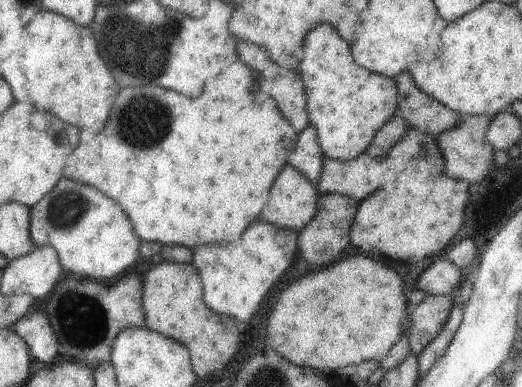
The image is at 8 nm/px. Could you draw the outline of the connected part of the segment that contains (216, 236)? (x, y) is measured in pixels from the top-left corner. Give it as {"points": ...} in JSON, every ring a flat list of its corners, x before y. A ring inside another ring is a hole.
{"points":[[236,60,232,66,228,66,224,70,224,78,220,76,220,78,206,80,204,90,202,90,202,94,198,98,186,98,186,96,180,96,180,94,176,94,172,90,164,90,160,86,122,88,118,92,118,98,116,98,114,106,112,106,110,118,106,122,106,128,102,132,78,130,78,144,74,144,74,152,70,152,70,164,66,164,66,178,72,178,76,182,100,188,102,194,106,194,112,200,116,200,124,208,124,212,128,214,134,232,138,232,138,236,142,240,164,242,164,244,180,244,180,246,188,246,188,248,196,248,196,246,202,246,202,244,234,242,246,230,246,226,252,220,258,218,264,202,270,196,268,192,270,192,270,186,272,186,274,178,278,176,278,172,286,164,288,150,295,145,294,138,296,138,294,128,282,118,282,114,278,112,278,106,274,104,270,80,262,80,262,76,258,76,258,72,252,72,250,66,246,66,244,62]]}

